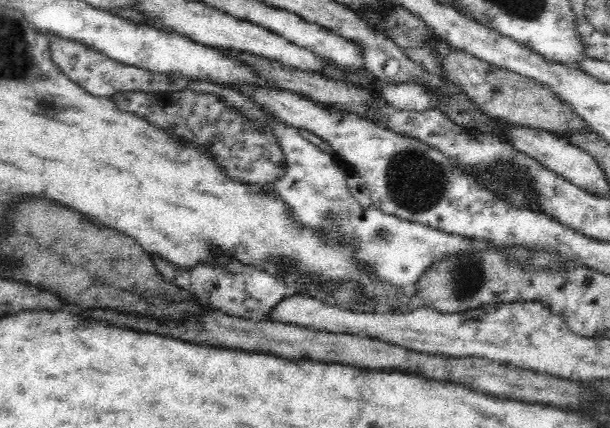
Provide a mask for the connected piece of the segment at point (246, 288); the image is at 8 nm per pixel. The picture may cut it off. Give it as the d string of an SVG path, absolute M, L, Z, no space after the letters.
M154 257L154 265L158 265L158 273L162 273L166 281L174 281L182 289L190 289L190 293L197 297L200 305L206 305L211 310L219 309L232 317L254 321L266 320L274 305L288 295L288 285L285 281L280 281L281 278L274 276L274 273L242 265L230 257L222 257L218 259L218 263L220 265L198 265L192 271L184 271L160 257Z

